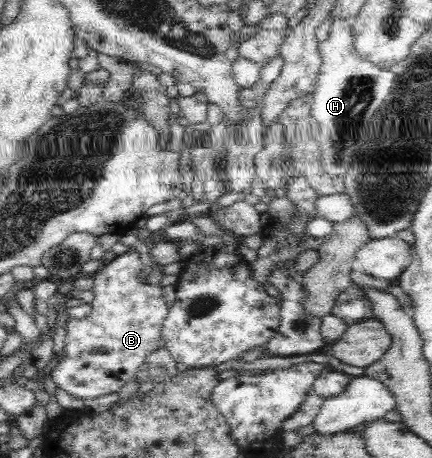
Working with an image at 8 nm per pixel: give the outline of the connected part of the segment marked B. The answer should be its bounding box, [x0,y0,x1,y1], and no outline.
[52,248,169,399]

